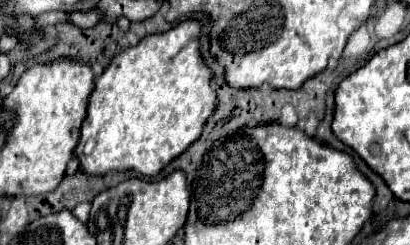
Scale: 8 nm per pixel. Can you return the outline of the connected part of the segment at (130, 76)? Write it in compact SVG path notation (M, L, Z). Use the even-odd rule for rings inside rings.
M187 19L165 33L153 33L143 37L135 47L125 49L95 81L95 89L89 97L87 119L81 125L81 141L75 155L81 161L81 169L89 175L105 175L107 171L133 169L141 175L157 175L171 159L181 155L203 131L205 121L215 111L215 91L211 85L211 69L201 57L201 23ZM87 137L95 137L97 145L91 155L83 153Z

